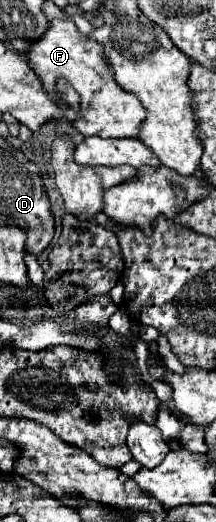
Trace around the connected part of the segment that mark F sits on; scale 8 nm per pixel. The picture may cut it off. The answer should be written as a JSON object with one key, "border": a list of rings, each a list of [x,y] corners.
{"border":[[[54,20],[46,30],[46,36],[32,44],[28,62],[52,96],[56,92],[56,78],[66,78],[82,96],[82,124],[78,124],[78,132],[102,138],[138,138],[140,124],[146,120],[144,106],[136,96],[116,84],[102,44],[80,34],[74,22]]]}

